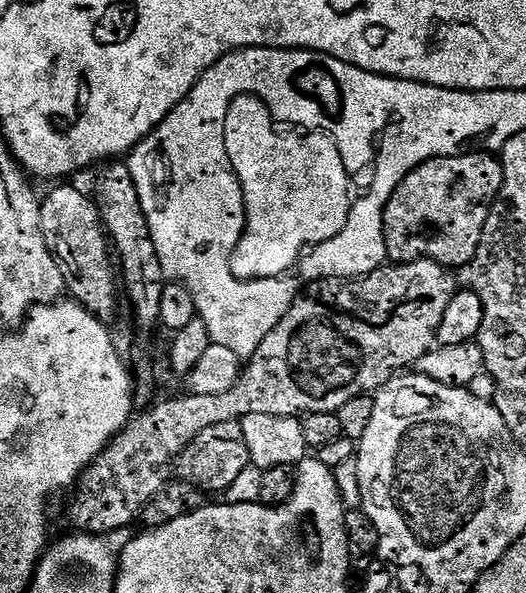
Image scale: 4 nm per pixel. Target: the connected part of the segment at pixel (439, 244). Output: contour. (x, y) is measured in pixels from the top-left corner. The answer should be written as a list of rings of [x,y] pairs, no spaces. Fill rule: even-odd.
[[[490,152],[473,153],[460,154],[456,158],[434,158],[423,166],[415,166],[409,171],[410,175],[393,188],[386,209],[382,211],[381,225],[384,244],[387,245],[386,256],[391,263],[405,264],[427,258],[447,268],[466,268],[469,265],[502,187],[501,161]]]

